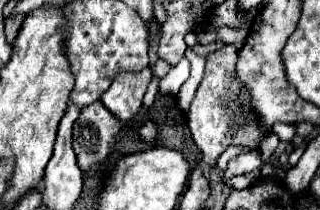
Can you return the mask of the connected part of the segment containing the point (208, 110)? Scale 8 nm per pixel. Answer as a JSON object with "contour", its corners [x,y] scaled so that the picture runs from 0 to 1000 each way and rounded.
{"contour":[[[703,219],[666,257],[647,257],[641,305],[641,362],[616,419],[616,448],[597,486],[584,590],[603,648],[603,676],[616,686],[634,771],[659,800],[678,790],[678,752],[703,724],[709,695],[753,695],[772,714],[809,714],[809,686],[828,648],[841,648],[847,619],[803,629],[803,562],[791,562],[791,505],[778,505],[778,429],[759,419],[759,400],[741,381],[741,238],[734,219]]]}

